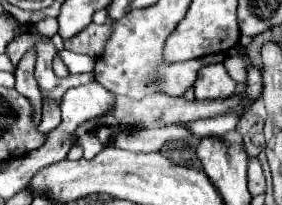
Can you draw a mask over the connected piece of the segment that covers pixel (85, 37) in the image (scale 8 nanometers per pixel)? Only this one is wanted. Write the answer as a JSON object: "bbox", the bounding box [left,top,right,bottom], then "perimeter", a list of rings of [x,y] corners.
{"bbox":[63,24,111,56],"perimeter":[[[89,24],[85,30],[81,30],[81,34],[63,40],[63,46],[71,52],[79,52],[79,54],[87,54],[87,56],[101,56],[101,50],[105,46],[105,40],[111,34],[111,24]]]}

